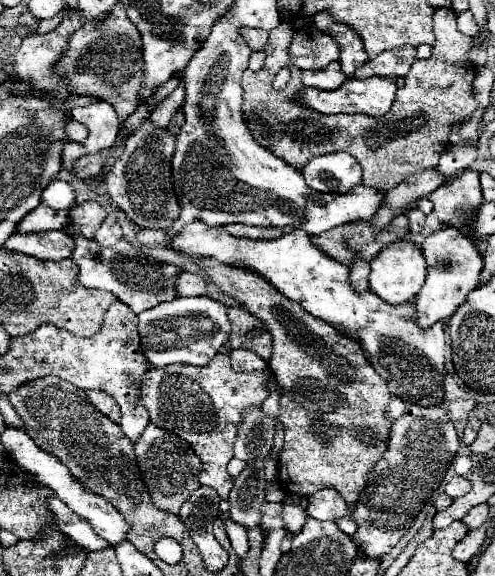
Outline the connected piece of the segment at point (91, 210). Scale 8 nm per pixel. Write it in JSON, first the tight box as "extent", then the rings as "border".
{"extent":[69,202,107,240],"border":[[[83,202],[69,212],[69,222],[71,224],[75,222],[75,226],[79,228],[79,234],[91,240],[105,216],[107,212],[97,202]]]}

